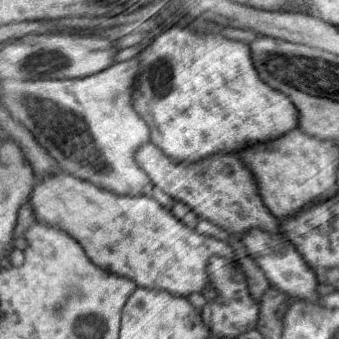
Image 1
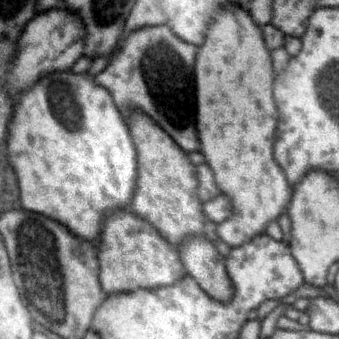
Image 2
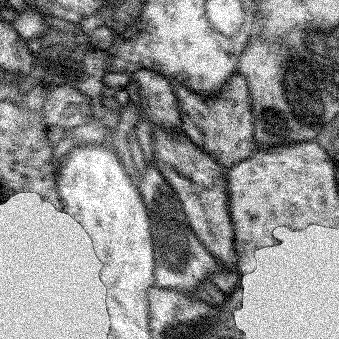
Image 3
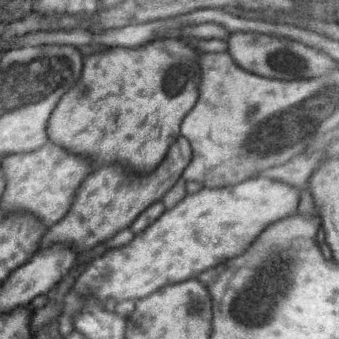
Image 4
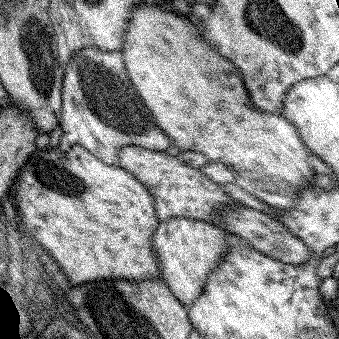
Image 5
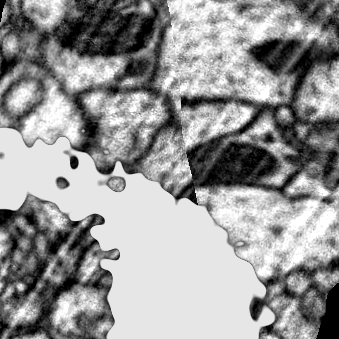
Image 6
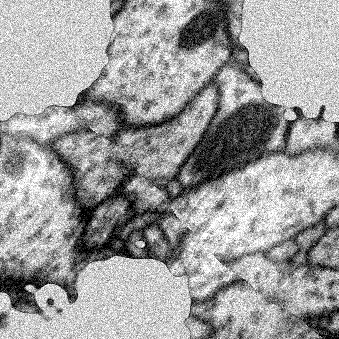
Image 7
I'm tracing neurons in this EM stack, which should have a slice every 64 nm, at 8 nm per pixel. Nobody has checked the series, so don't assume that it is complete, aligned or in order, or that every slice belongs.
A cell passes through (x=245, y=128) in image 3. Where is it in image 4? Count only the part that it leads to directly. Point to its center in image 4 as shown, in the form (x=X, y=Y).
(x=44, y=182)

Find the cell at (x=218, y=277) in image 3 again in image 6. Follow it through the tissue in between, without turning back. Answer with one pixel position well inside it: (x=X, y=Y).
(x=285, y=118)

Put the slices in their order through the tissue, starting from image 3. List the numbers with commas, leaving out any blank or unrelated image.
3, 6, 7, 2, 5, 1, 4

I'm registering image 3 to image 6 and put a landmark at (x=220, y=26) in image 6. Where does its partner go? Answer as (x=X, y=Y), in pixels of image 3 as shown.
(x=296, y=196)

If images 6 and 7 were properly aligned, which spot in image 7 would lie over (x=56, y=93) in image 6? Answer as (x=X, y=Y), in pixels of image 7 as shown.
(x=40, y=144)

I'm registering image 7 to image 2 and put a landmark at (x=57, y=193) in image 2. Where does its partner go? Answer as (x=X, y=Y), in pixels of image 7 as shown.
(x=113, y=57)

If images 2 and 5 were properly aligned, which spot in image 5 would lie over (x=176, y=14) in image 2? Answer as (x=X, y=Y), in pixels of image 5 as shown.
(x=89, y=35)

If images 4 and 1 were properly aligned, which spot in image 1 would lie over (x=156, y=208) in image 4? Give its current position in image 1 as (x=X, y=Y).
(x=173, y=205)

